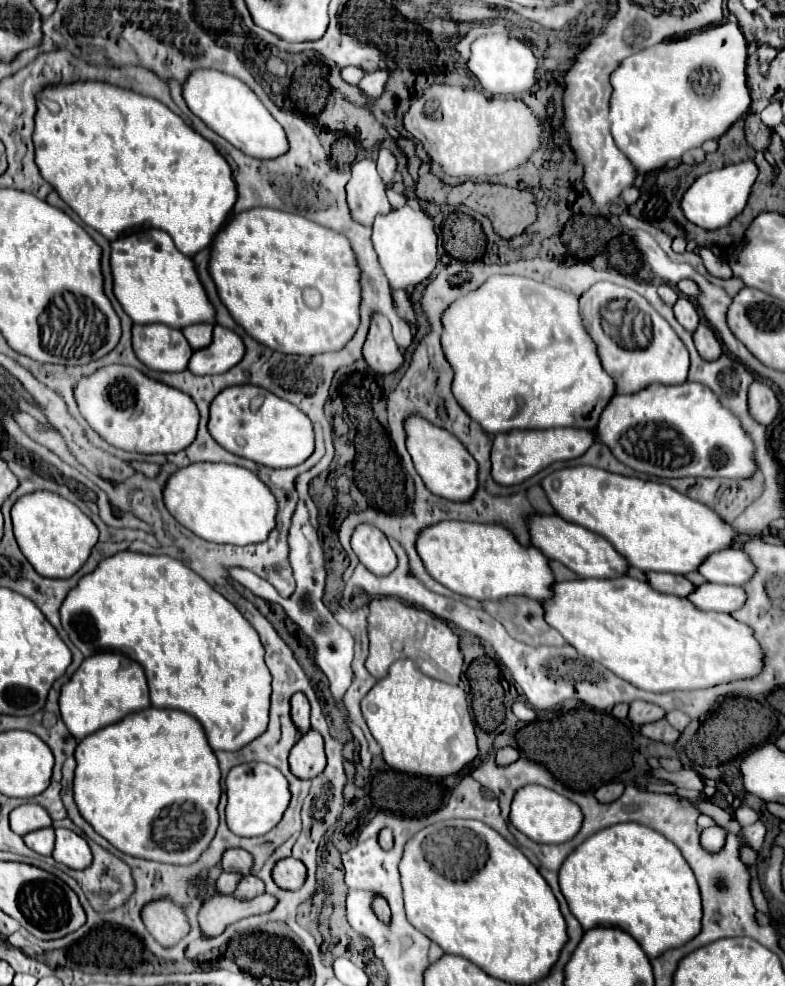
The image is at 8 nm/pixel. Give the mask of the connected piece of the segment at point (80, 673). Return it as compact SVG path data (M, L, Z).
M111 651L97 653L85 659L81 667L75 671L75 675L61 687L61 697L59 697L61 717L69 733L77 741L85 739L97 729L103 729L119 721L123 715L137 713L141 709L147 709L149 705L151 705L149 687L141 665L137 665L137 661L133 661L123 653L111 653Z

